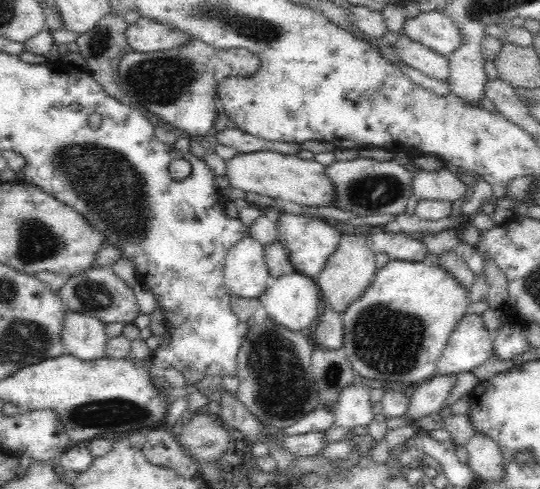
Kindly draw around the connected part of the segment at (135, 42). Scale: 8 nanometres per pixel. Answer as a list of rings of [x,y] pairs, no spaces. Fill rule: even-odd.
[[[141,17],[137,22],[130,24],[124,33],[128,48],[143,53],[169,50],[192,39],[182,30],[172,28],[166,22],[161,24]]]

